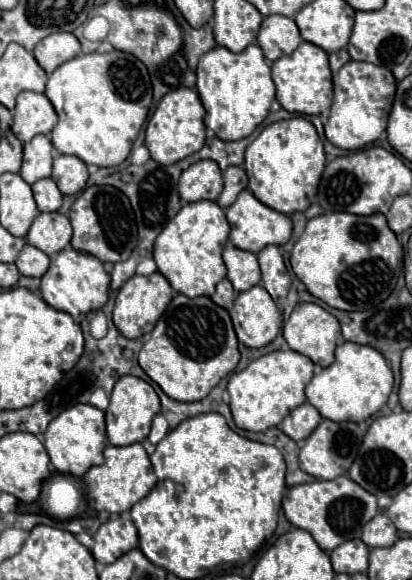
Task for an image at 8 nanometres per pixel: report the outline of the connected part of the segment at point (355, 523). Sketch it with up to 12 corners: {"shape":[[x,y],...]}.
{"shape":[[347,475],[291,487],[283,511],[323,551],[361,537],[375,495]]}

